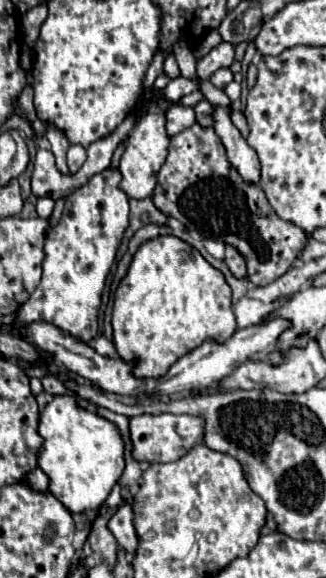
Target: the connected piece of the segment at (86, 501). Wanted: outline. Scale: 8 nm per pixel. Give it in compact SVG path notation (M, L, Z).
M55 396L41 412L37 432L43 438L37 464L49 478L49 492L73 514L99 508L125 468L123 440L117 426L79 408L71 396Z

